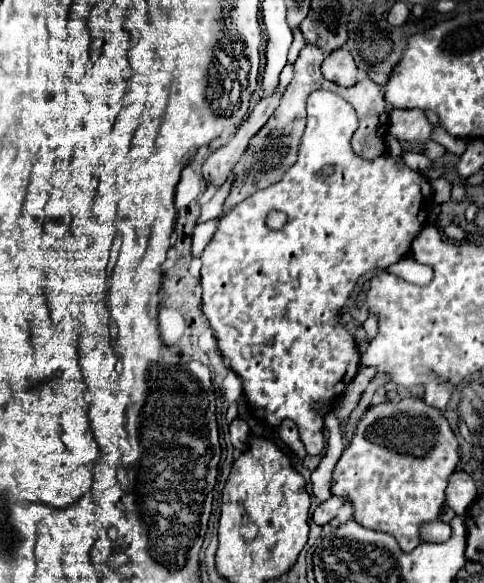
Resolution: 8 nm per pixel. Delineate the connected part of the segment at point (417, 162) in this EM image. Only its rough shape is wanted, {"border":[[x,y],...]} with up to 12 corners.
{"border":[[405,151],[403,159],[409,169],[427,175],[431,161],[423,153]]}

